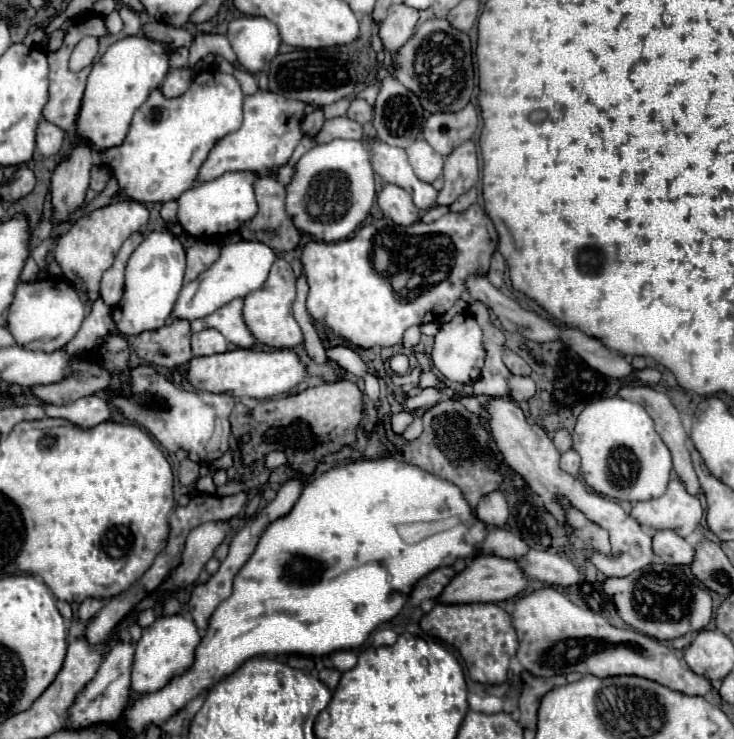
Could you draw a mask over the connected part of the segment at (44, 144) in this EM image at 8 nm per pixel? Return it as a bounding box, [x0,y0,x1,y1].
[36,119,64,157]

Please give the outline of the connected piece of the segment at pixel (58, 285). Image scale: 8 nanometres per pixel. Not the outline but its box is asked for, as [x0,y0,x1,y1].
[8,279,86,353]

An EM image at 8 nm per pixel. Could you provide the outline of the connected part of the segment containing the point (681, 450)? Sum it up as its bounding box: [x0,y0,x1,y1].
[618,385,700,495]

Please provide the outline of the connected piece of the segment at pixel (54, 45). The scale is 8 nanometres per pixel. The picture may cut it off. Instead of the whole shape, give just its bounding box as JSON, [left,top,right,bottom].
[46,29,64,53]

